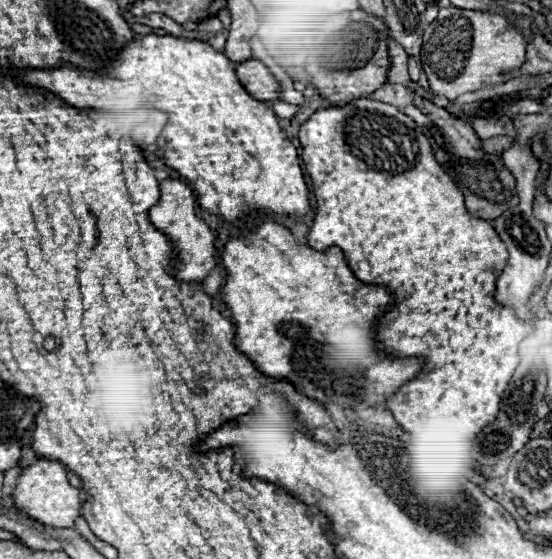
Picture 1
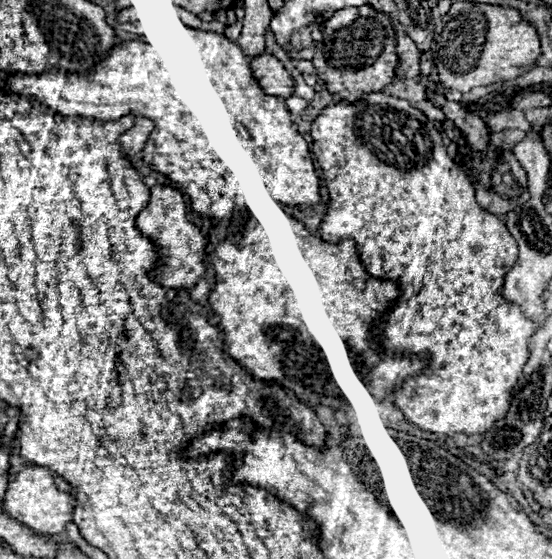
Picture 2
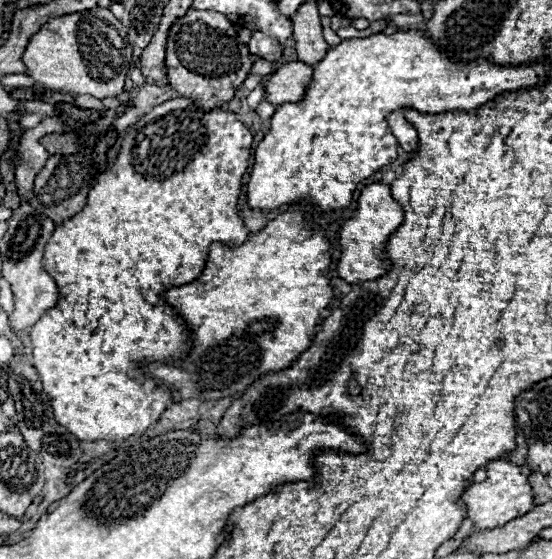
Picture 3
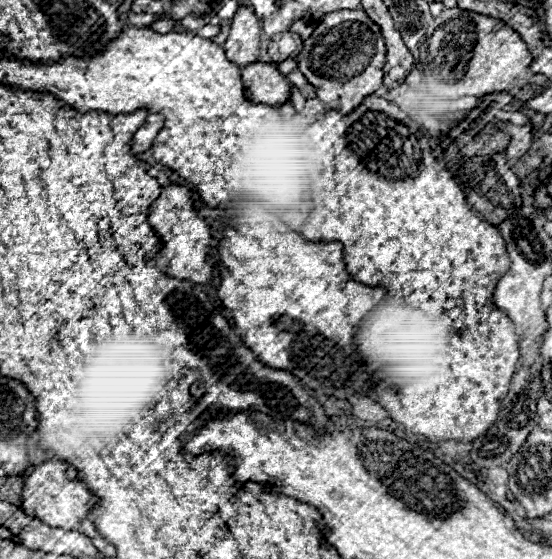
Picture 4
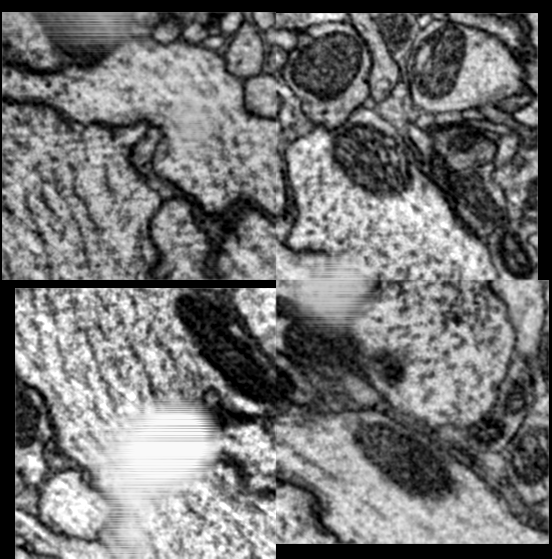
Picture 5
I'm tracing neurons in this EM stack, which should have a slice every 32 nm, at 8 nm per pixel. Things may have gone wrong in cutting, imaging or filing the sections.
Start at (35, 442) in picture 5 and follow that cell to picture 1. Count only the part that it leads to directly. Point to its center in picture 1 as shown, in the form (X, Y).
(1, 417)

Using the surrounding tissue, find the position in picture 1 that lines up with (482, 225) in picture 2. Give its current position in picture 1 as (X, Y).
(472, 230)

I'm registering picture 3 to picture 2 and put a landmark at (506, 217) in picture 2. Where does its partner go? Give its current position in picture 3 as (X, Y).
(55, 222)

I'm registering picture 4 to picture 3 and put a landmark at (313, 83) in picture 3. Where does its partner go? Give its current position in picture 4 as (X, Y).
(238, 83)

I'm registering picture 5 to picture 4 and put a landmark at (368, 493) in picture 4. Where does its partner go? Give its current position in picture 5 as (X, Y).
(365, 478)

